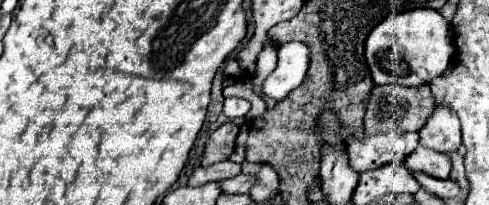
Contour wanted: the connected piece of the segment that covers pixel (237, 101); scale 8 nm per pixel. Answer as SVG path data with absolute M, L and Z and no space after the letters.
M226 98L224 100L224 114L232 120L232 118L240 118L246 116L246 112L250 110L250 102L242 100L242 98Z

